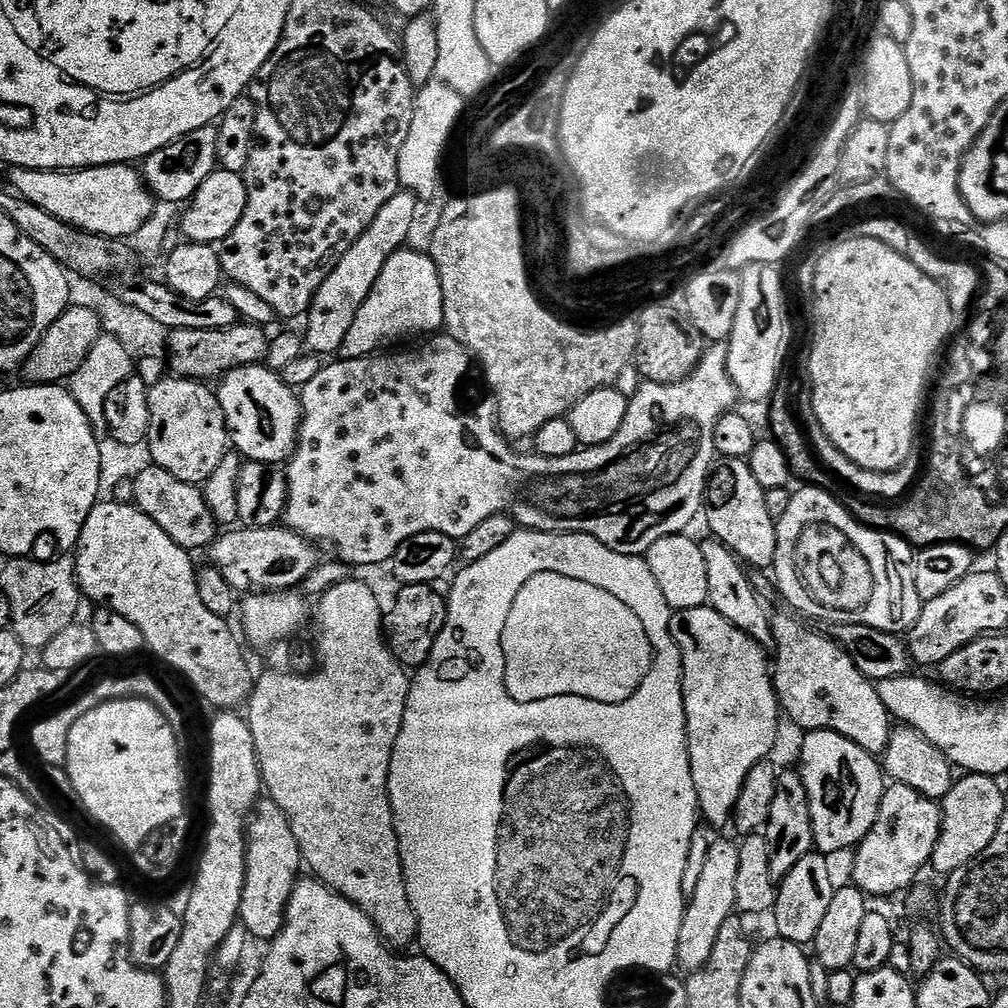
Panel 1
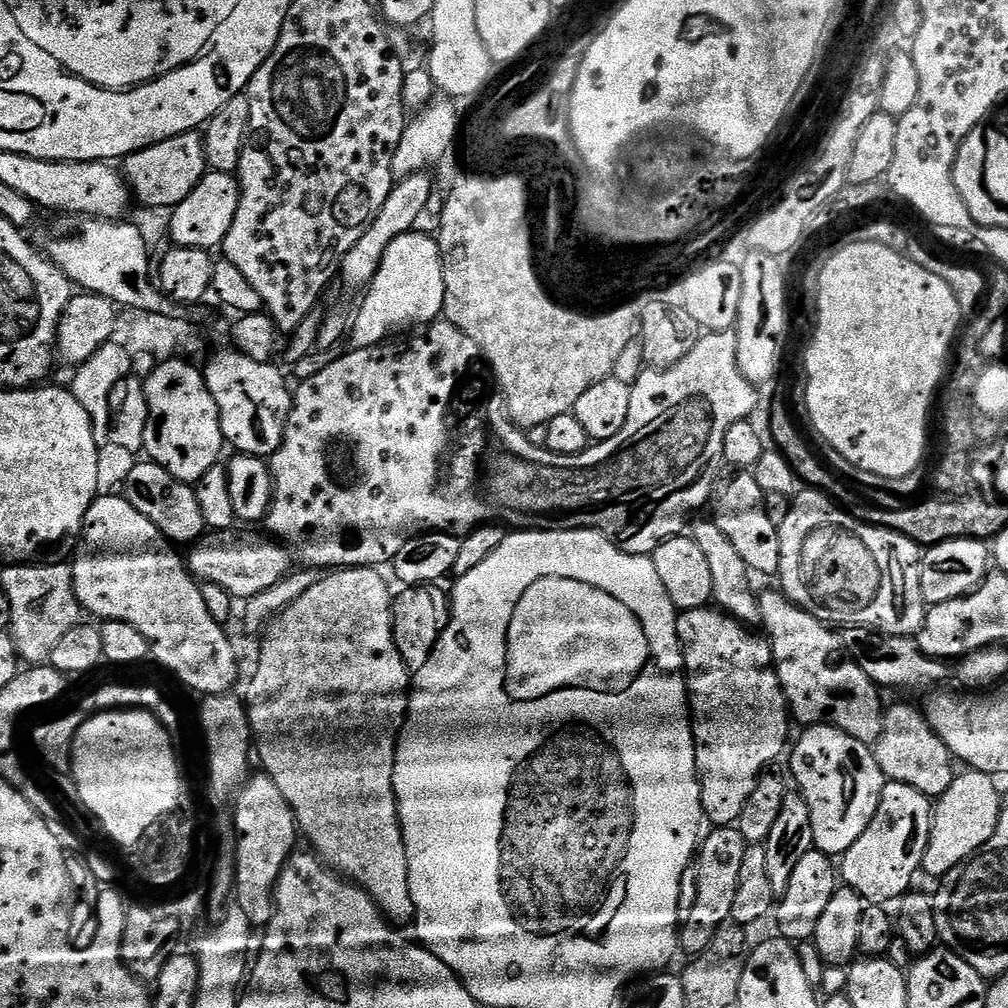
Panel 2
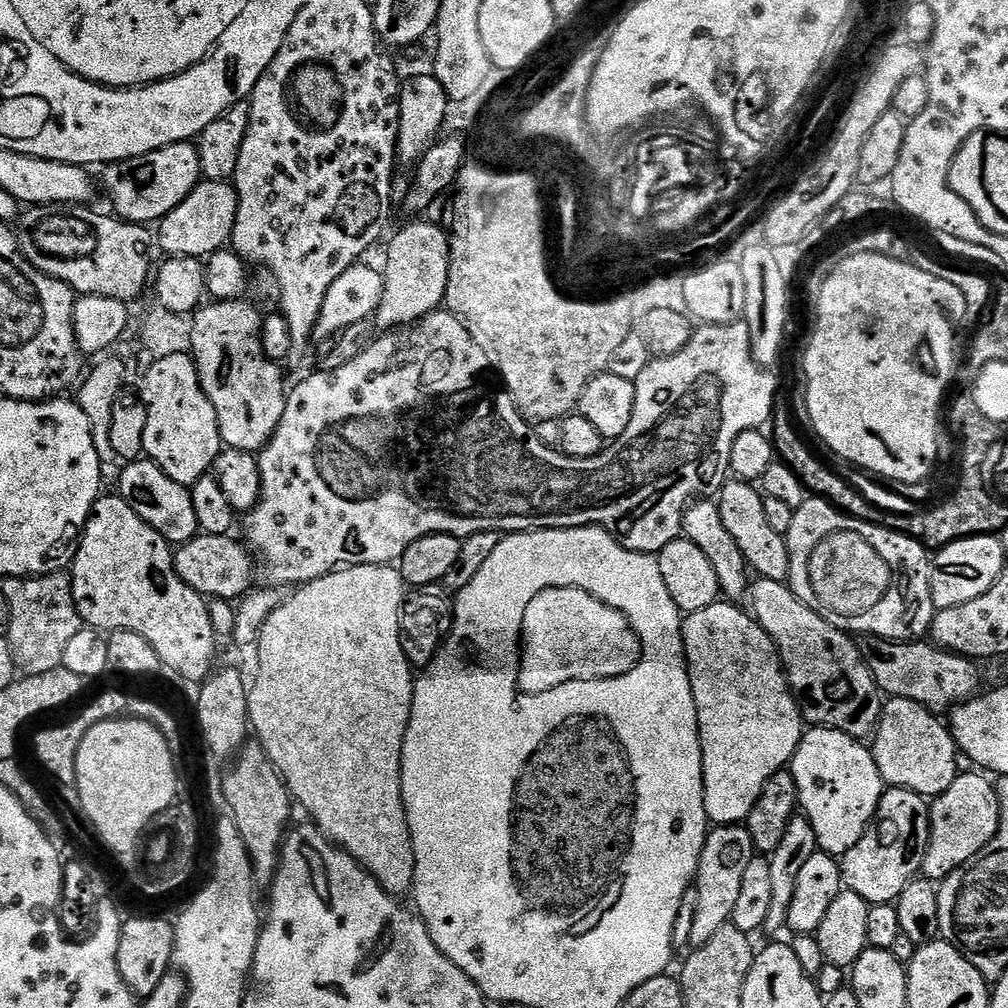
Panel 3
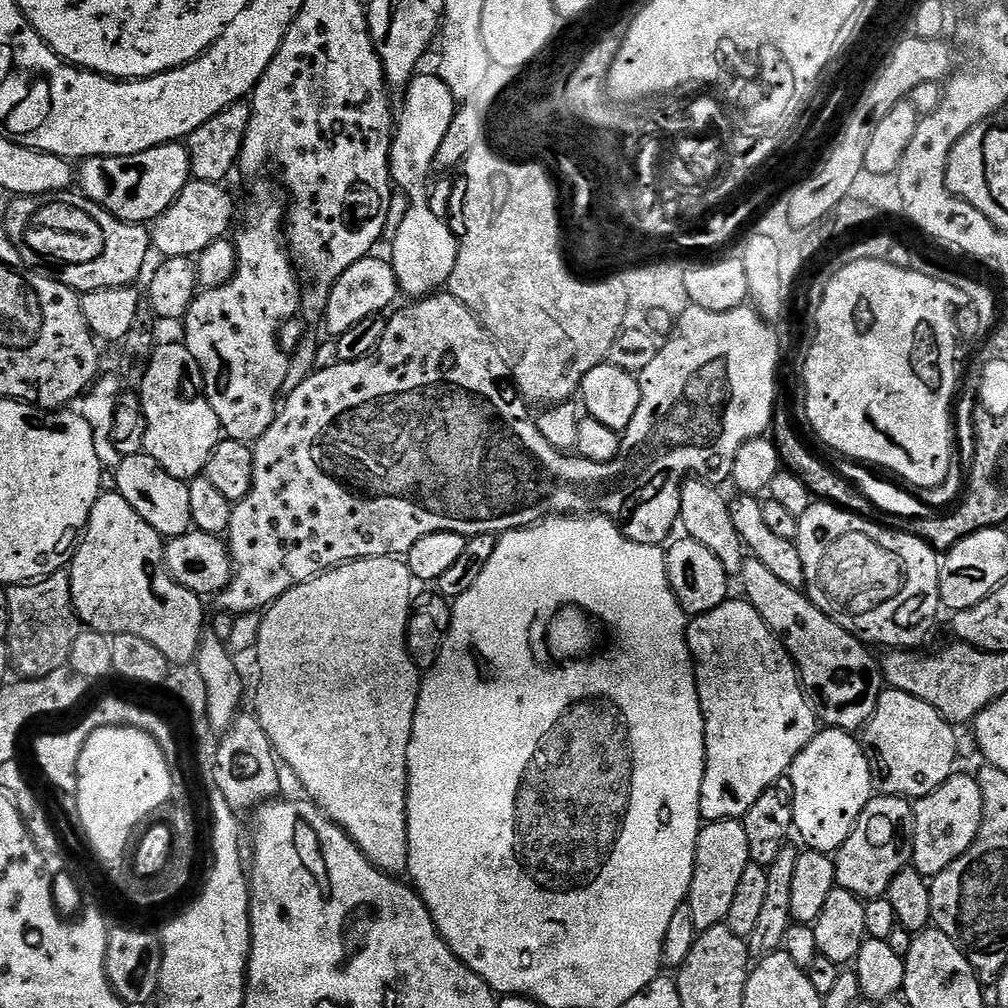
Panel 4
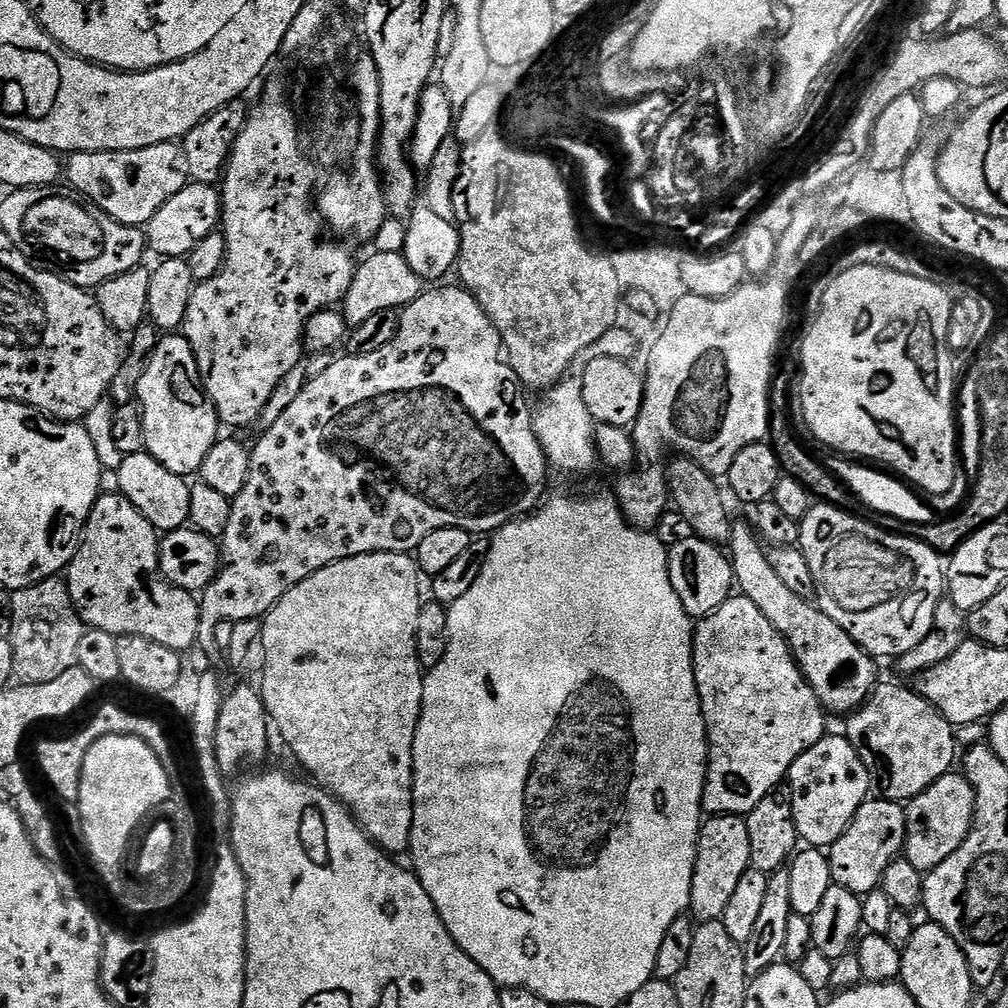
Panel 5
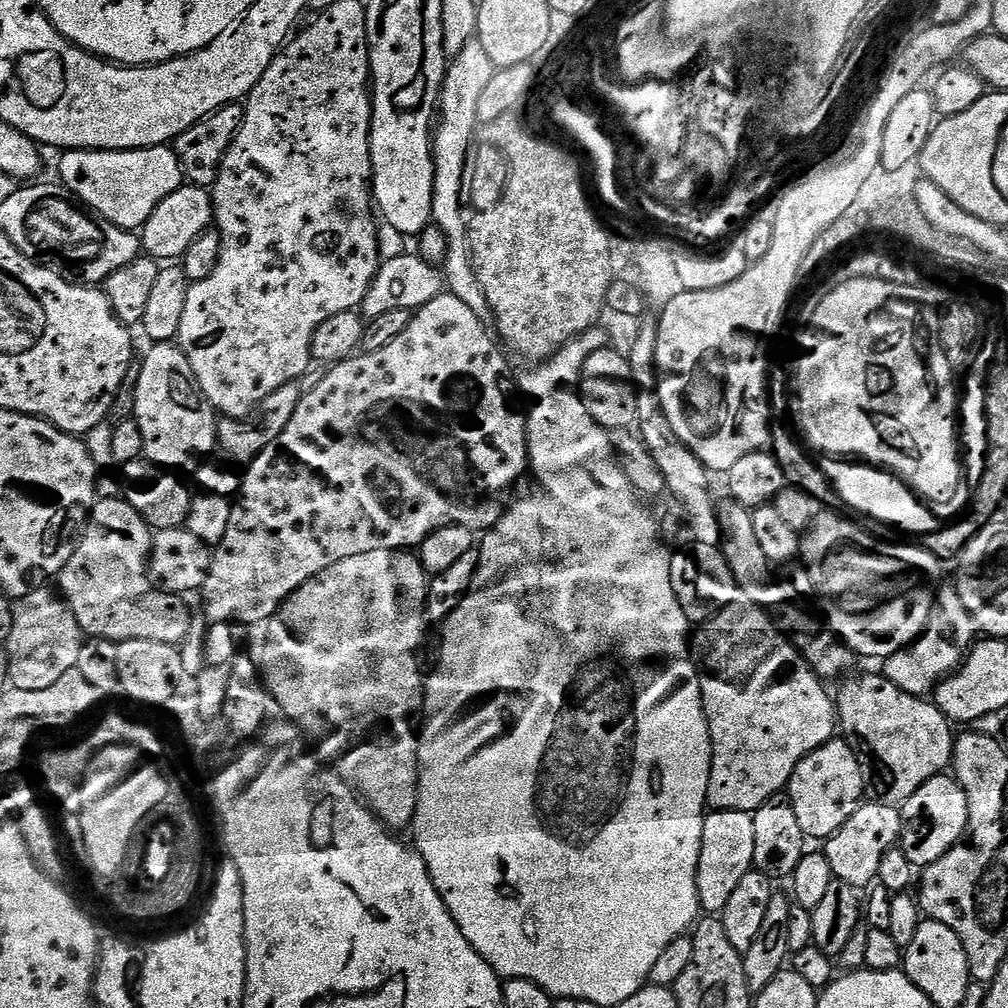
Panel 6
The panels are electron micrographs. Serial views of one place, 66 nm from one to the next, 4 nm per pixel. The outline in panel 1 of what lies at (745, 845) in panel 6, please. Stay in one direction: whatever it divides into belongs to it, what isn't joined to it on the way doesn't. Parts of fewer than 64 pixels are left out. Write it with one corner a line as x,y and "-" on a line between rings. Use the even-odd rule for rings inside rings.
713,839
707,851
706,863
703,864
702,874
699,875
698,886
692,897
686,900
684,909
684,917
682,918
682,930
678,930
678,950
676,951
677,965
682,969
685,968
685,973
691,974
696,972
706,964
710,954
714,951
714,941
718,938
718,933
722,930
722,925
725,924
726,918
734,915
736,906
736,895
734,894
734,878
738,874
738,854
740,853
740,845
734,839
732,840
717,840

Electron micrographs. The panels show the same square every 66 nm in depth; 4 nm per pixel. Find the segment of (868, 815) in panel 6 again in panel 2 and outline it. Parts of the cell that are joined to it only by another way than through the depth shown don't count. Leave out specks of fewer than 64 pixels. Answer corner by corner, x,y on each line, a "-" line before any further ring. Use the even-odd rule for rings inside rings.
902,782
885,783
870,826
862,830
862,838
858,838
839,861
838,872
843,883
872,906
888,906
891,900
899,901
913,887
916,872
918,876
921,871
926,842
930,838
933,807
933,801
914,790
914,786

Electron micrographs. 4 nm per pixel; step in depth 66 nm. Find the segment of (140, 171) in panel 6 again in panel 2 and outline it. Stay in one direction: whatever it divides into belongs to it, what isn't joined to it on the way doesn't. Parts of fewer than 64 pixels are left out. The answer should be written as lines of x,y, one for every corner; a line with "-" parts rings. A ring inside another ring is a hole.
199,131
178,134
154,146
143,148
141,152
125,156
122,161
122,175
128,182
135,203
137,200
148,208
175,208
191,194
194,186
198,186
207,171
209,167
206,162
204,138

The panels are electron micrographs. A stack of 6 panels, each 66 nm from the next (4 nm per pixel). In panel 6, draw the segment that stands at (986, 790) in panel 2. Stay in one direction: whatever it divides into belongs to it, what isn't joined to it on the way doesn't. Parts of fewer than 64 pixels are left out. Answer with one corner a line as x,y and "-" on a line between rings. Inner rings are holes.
941,774
930,778
904,801
900,808
900,821
902,830
899,847
904,849
906,858
910,858
917,869
923,870
929,864
938,862
938,858
942,858
963,840
964,833
968,830
966,790
962,790
955,775

